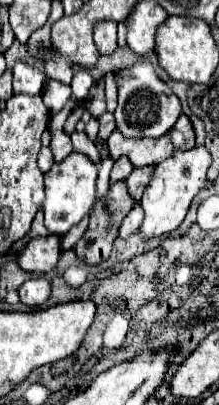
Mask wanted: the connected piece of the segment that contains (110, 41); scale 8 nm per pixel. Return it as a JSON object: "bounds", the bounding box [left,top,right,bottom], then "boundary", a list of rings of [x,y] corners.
{"bounds":[93,21,117,55],"boundary":[[[99,21],[97,27],[93,27],[95,45],[101,55],[109,55],[117,49],[117,23],[115,21]]]}

